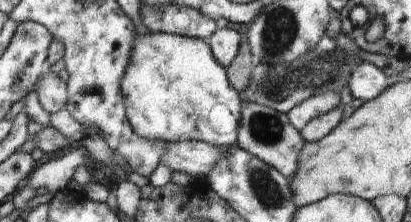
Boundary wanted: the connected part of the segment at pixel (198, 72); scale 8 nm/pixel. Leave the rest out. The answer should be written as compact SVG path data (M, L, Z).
M151 33L134 41L132 60L121 84L126 110L137 135L149 140L161 139L171 144L200 141L217 147L238 145L242 124L240 92L232 86L227 68L212 54L211 44L202 39L181 37L170 33Z

